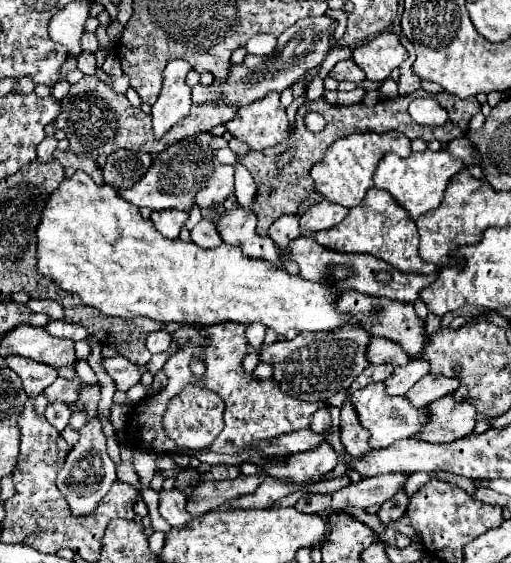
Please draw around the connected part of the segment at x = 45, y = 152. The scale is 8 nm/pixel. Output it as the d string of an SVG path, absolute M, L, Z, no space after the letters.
M46 137L46 139L38 145L38 159L40 159L40 161L52 159L54 149L56 149L56 139L54 139L54 137Z

